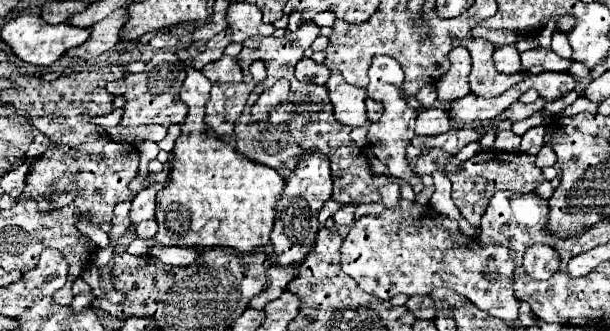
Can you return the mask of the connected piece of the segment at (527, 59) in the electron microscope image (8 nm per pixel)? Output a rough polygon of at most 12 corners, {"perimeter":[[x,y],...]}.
{"perimeter":[[538,46],[521,54],[523,70],[566,72],[571,60]]}

